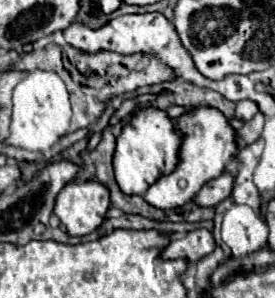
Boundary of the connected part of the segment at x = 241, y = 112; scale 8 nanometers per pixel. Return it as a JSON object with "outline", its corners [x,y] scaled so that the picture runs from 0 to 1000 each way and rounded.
{"outline":[[[880,336],[880,342],[865,342],[865,356],[858,356],[858,396],[887,403],[887,409],[916,403],[931,376],[938,376],[938,349],[924,349],[916,336]]]}

